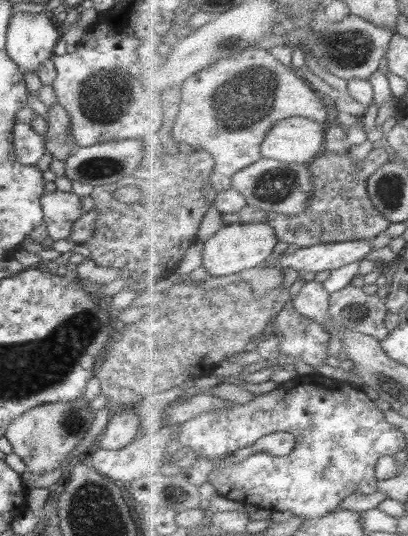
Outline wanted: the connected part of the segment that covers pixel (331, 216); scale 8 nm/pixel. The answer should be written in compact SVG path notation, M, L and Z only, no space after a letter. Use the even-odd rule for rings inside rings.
M379 147L374 149L366 159L357 161L347 153L333 153L324 151L310 164L315 179L315 194L309 200L309 208L299 214L286 215L279 212L267 212L247 205L241 212L233 214L221 213L225 225L237 223L267 223L277 229L277 235L283 242L296 244L307 248L316 244L328 242L345 242L347 240L373 240L383 234L392 220L379 210L372 199L369 180L375 172L390 163L391 149Z

